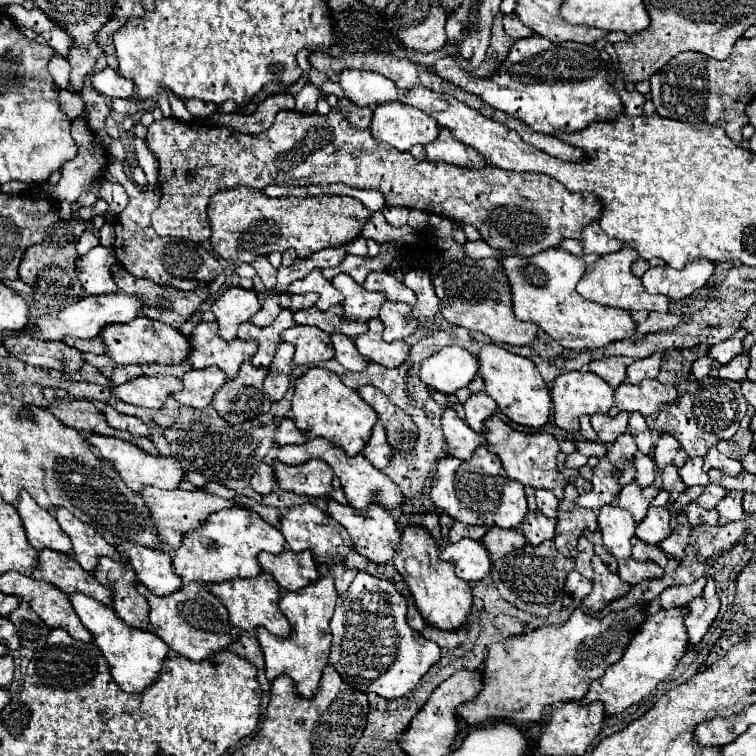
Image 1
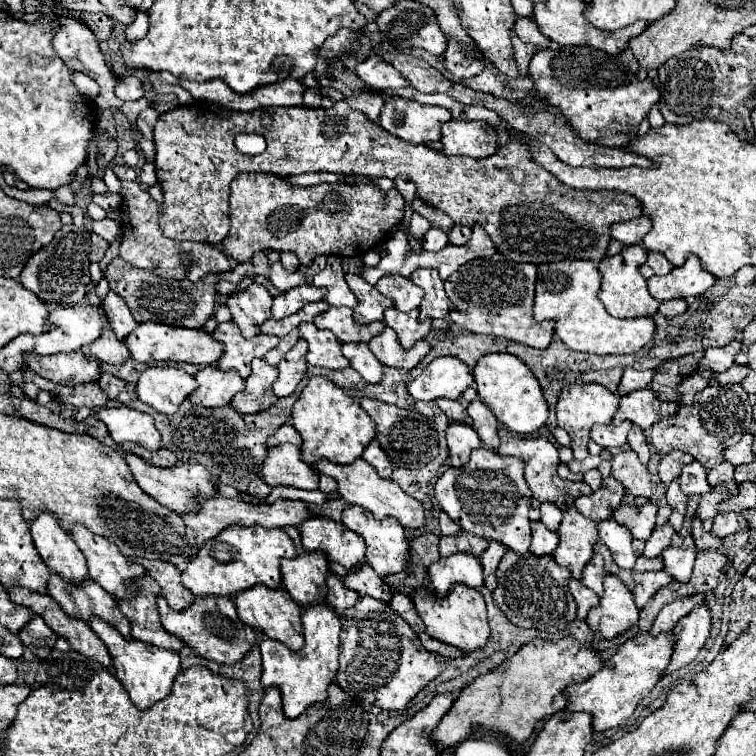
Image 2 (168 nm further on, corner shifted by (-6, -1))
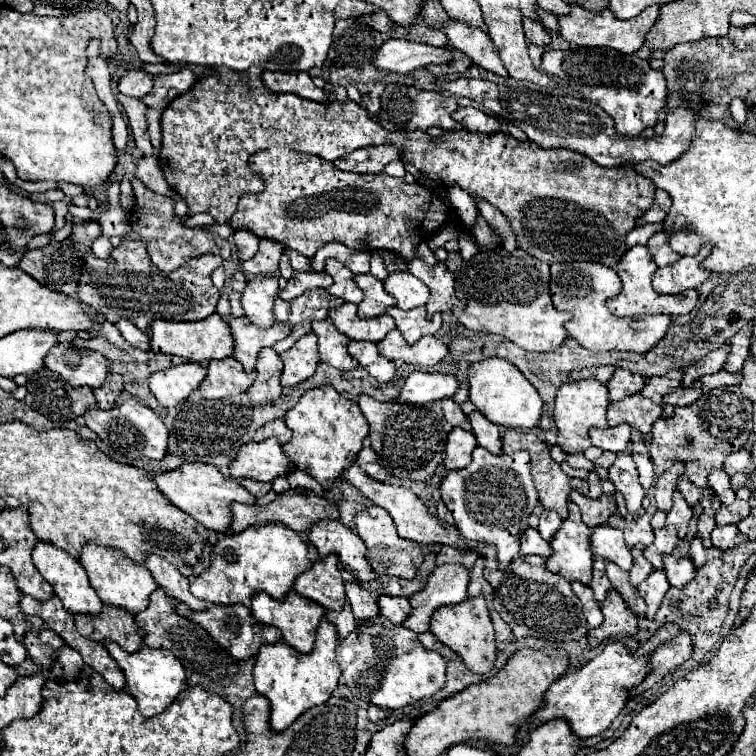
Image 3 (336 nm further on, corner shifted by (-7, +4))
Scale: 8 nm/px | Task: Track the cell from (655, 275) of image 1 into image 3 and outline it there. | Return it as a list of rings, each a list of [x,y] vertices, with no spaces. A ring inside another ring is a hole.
[[[707,250],[697,256],[681,256],[675,264],[657,268],[653,276],[653,290],[659,294],[679,294],[689,288],[699,288],[711,276],[711,272],[701,266],[705,254]]]

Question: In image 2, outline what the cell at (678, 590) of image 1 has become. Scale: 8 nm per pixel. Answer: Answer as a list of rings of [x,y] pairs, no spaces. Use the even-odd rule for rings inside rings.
[[[694,595],[694,597],[686,597],[686,599],[678,599],[668,603],[656,617],[652,629],[648,631],[652,637],[656,637],[658,633],[670,633],[674,629],[674,625],[686,617],[686,613],[690,613],[694,607],[702,605],[702,595]]]

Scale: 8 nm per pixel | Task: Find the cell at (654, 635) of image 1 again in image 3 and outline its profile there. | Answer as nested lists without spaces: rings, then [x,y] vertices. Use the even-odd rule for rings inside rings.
[[[611,640],[601,654],[597,654],[589,664],[579,670],[567,672],[567,676],[559,678],[545,696],[545,708],[537,712],[529,724],[535,720],[539,724],[553,720],[553,718],[567,718],[573,732],[579,738],[597,736],[599,732],[607,730],[609,724],[617,718],[617,714],[625,708],[629,690],[639,686],[647,674],[651,674],[651,658],[649,656],[635,656],[621,640]]]

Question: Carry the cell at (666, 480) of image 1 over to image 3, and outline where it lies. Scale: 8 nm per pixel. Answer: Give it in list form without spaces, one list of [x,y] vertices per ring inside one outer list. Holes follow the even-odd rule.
[[[675,490],[675,492],[673,492],[673,508],[671,508],[669,514],[667,514],[667,524],[677,528],[679,538],[685,536],[685,532],[687,532],[687,524],[689,524],[691,516],[693,516],[691,506],[683,500],[683,496],[679,494],[679,490]]]

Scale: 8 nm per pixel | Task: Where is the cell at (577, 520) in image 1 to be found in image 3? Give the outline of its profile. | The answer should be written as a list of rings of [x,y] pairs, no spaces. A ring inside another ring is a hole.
[[[569,502],[569,516],[563,520],[561,528],[551,540],[553,554],[547,558],[547,568],[555,574],[565,576],[569,582],[579,580],[583,584],[589,584],[591,580],[591,568],[593,568],[593,552],[591,552],[591,528],[581,520],[579,508]]]

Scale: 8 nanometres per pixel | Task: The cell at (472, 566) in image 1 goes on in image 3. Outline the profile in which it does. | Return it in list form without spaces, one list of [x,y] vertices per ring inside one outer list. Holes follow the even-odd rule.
[[[463,564],[435,566],[427,578],[425,588],[409,598],[413,610],[411,616],[403,622],[403,626],[415,632],[429,630],[429,618],[433,610],[439,606],[449,606],[465,600],[467,586],[469,570]]]

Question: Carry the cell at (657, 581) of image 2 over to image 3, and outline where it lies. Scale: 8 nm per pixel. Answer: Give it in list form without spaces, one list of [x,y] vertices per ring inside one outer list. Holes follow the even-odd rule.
[[[661,568],[661,570],[653,570],[653,572],[637,586],[637,590],[639,590],[641,598],[647,602],[647,614],[645,614],[645,616],[647,616],[649,620],[653,620],[653,618],[655,618],[655,612],[657,612],[657,608],[659,608],[663,596],[665,596],[665,592],[669,590],[669,582],[667,582],[667,576],[665,576],[663,568]]]

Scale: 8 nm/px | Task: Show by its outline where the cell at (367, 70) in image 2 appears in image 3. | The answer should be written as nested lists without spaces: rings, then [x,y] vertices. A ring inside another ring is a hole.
[[[387,40],[375,58],[375,66],[387,72],[411,74],[419,66],[445,64],[451,60],[451,54],[443,48],[417,44],[409,40]]]

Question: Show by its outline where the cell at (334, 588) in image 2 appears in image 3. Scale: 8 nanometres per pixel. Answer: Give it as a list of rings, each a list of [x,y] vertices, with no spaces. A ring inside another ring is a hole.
[[[345,602],[345,606],[341,610],[337,610],[337,612],[329,612],[329,620],[337,626],[337,632],[339,632],[341,638],[355,632],[355,628],[357,628],[357,620],[355,620],[355,616],[351,612],[349,602]]]

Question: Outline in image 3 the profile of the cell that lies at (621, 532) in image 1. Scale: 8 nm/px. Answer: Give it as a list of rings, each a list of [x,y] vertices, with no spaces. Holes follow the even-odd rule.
[[[607,524],[595,526],[591,532],[591,548],[593,548],[593,554],[597,554],[601,558],[609,558],[623,570],[629,570],[633,564],[631,552],[629,552],[623,532],[619,528],[611,528]]]

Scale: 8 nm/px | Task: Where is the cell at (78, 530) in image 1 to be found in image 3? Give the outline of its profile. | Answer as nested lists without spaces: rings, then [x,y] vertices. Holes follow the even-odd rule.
[[[89,542],[83,546],[79,560],[85,566],[89,580],[91,580],[91,586],[95,588],[95,592],[99,594],[103,604],[115,604],[115,606],[121,606],[127,612],[135,614],[135,612],[141,612],[143,606],[147,606],[149,594],[157,588],[157,582],[151,576],[151,572],[143,564],[135,564],[131,558],[127,558],[117,548]]]

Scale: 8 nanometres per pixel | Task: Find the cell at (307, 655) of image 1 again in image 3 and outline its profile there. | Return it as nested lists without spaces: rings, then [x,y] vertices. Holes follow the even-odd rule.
[[[321,620],[315,636],[315,648],[309,654],[301,654],[285,642],[263,644],[257,654],[257,664],[253,670],[255,688],[259,694],[269,698],[271,702],[271,728],[285,730],[289,728],[297,716],[307,712],[311,706],[319,706],[329,700],[335,690],[341,668],[335,658],[335,648],[339,642],[339,634],[335,624]]]

